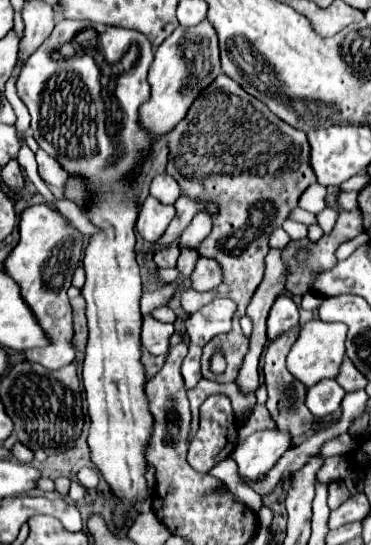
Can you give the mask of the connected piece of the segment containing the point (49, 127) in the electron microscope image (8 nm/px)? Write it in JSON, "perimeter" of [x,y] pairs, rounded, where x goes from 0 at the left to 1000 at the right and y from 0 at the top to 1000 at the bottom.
{"perimeter":[[[162,35],[135,61],[135,68],[75,105],[59,134],[49,141],[49,178],[75,196],[86,226],[86,248],[108,251],[119,266],[129,266],[129,284],[140,284],[183,317],[216,317],[237,328],[248,347],[259,347],[259,365],[232,383],[237,402],[270,417],[270,428],[248,431],[243,450],[226,461],[226,494],[232,494],[232,519],[221,527],[221,541],[237,556],[232,582],[237,582],[237,633],[226,655],[226,710],[232,710],[232,736],[243,758],[243,842],[291,886],[302,908],[318,916],[307,934],[307,963],[313,971],[334,971],[345,945],[361,938],[361,927],[377,919],[404,916],[404,897],[394,883],[399,846],[394,828],[404,820],[410,780],[415,765],[404,758],[399,728],[388,717],[394,703],[394,673],[383,670],[383,629],[377,629],[377,600],[383,600],[383,574],[377,574],[377,545],[383,545],[383,508],[377,490],[367,483],[367,439],[361,439],[361,413],[372,398],[372,350],[377,338],[372,325],[385,299],[410,288],[404,279],[404,253],[388,237],[372,229],[372,196],[399,185],[404,156],[394,149],[399,123],[415,108],[415,94],[404,75],[361,53],[302,50],[302,46],[248,46],[237,50],[243,61],[226,61],[226,39]]]}

